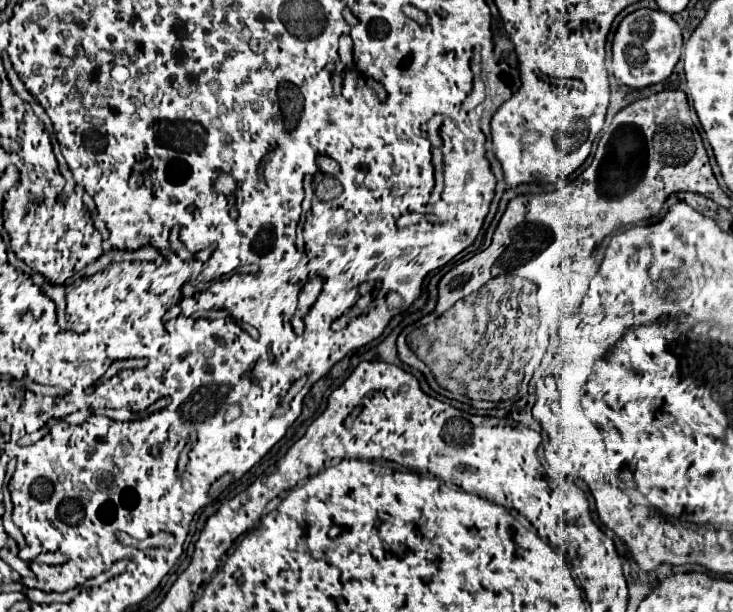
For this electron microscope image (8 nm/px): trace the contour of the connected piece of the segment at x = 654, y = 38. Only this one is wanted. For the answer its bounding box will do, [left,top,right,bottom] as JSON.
[612,8,682,88]

